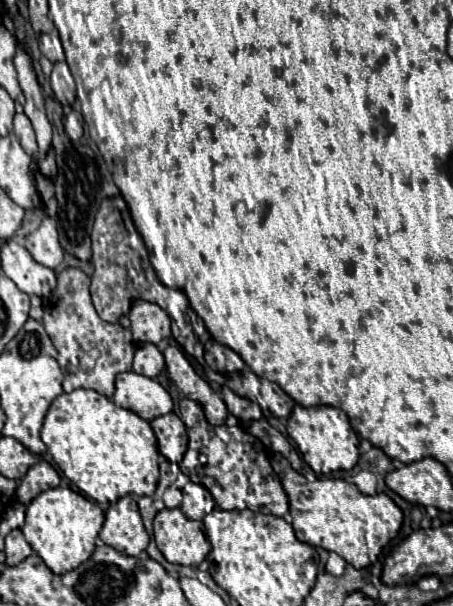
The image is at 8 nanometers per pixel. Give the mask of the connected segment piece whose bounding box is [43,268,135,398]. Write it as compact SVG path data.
M65 268L57 274L57 288L45 302L43 326L59 352L57 362L65 374L63 390L73 392L77 388L91 388L107 398L115 392L115 376L131 370L135 340L129 328L121 324L109 324L99 318L89 296L91 278L81 268Z

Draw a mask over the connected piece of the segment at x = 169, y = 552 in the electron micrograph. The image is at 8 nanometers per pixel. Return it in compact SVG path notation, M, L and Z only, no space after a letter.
M179 508L161 510L155 520L155 542L171 564L199 566L211 552L203 522L189 520Z

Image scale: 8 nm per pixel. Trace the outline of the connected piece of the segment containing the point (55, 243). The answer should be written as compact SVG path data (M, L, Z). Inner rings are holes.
M45 216L41 226L23 240L23 246L43 266L57 268L63 260L63 248L57 238L57 224L49 216Z

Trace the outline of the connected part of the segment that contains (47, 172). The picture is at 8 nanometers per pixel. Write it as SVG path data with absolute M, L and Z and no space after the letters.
M53 148L49 151L49 153L46 155L46 157L41 157L41 173L44 176L47 176L49 178L53 178L53 174L56 174L58 171L57 165L56 165L56 156L54 153Z

